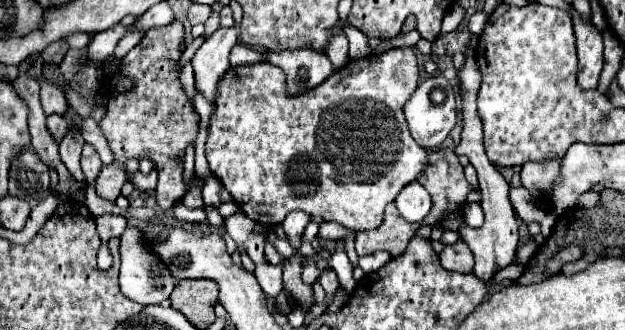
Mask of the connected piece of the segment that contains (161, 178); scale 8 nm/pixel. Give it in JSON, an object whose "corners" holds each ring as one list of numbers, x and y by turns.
{"corners":[[172,21,168,25,156,27,146,31,144,39,122,59,120,71,124,77,128,77,132,81,132,89,112,97,106,109,106,115,102,117,100,131,106,137,110,151,114,155,114,161,110,165,104,165,98,179,96,179,96,193,102,199,108,201,116,201,116,197,120,195,122,185,126,183,126,159,150,159,158,171,158,187,156,187,156,201,160,211,170,211,192,187,202,187,200,177,194,175,194,179,190,183,184,181,184,155,186,155,186,147,196,143,198,131,200,131,200,115,196,113,196,109,192,107,192,103,186,97,186,91,180,83,180,67,178,61,182,59,182,45,184,45,186,33,184,33,184,25,180,21]]}

